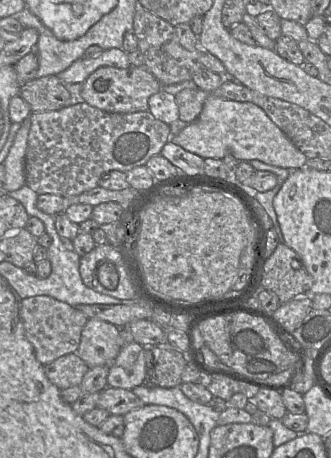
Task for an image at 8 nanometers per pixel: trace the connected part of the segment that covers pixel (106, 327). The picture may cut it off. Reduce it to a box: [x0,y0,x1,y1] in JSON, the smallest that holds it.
[76,319,122,368]

